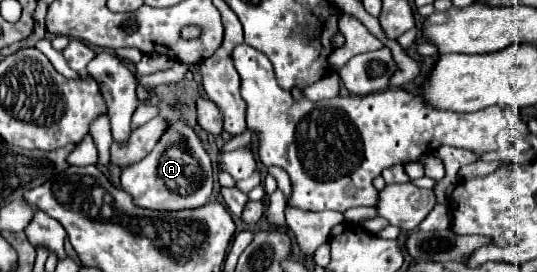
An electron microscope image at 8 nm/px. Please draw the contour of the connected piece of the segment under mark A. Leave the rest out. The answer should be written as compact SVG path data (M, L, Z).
M171 106L171 114L167 114L169 128L163 132L161 140L155 144L153 152L149 152L141 162L125 166L121 172L121 188L133 196L137 206L151 210L183 210L203 206L213 188L213 170L209 154L205 152L201 138L187 124L185 116Z

